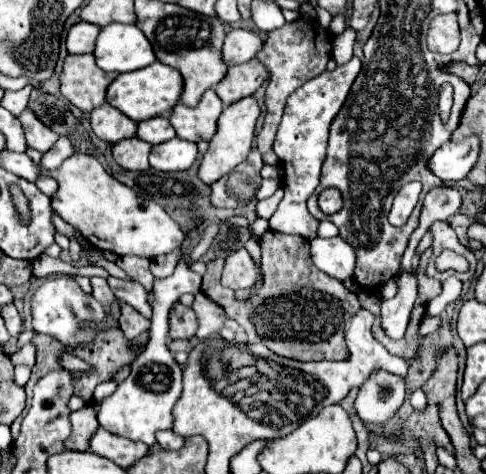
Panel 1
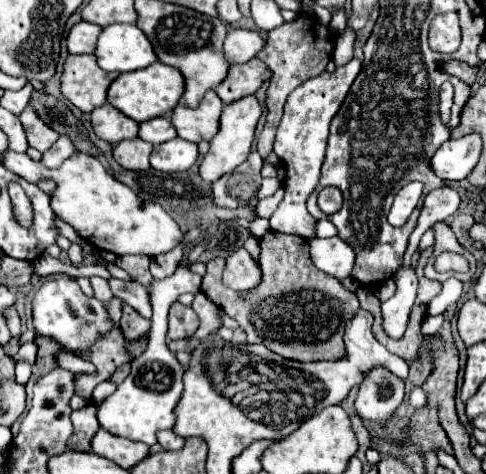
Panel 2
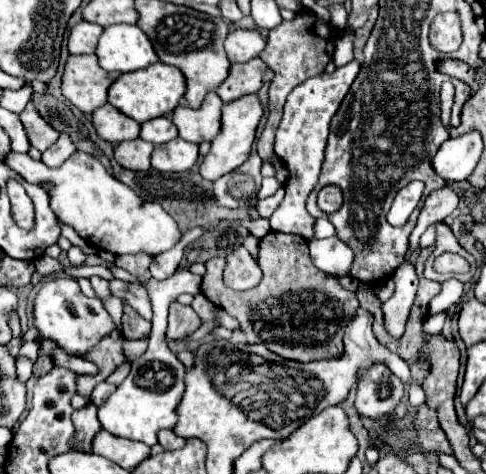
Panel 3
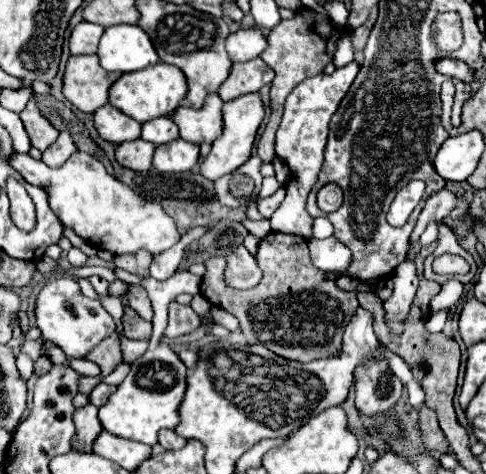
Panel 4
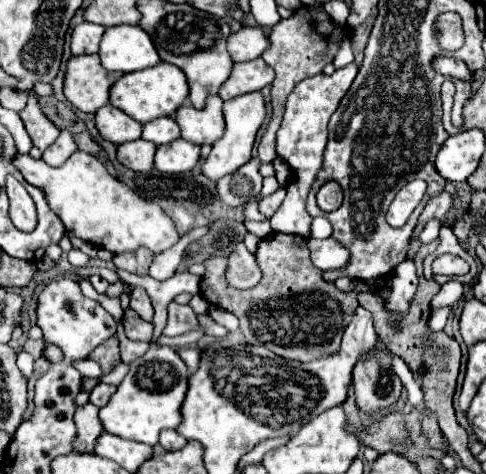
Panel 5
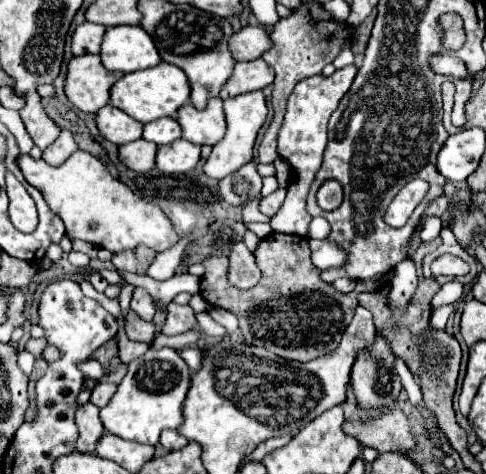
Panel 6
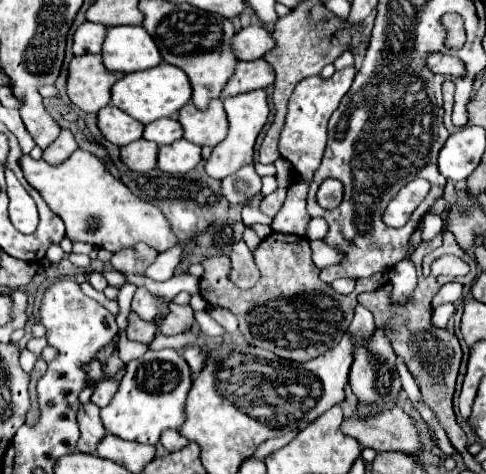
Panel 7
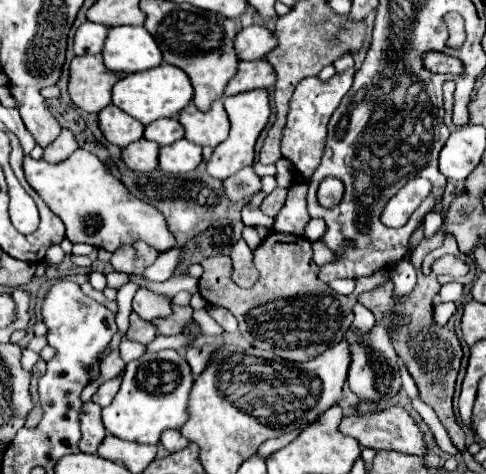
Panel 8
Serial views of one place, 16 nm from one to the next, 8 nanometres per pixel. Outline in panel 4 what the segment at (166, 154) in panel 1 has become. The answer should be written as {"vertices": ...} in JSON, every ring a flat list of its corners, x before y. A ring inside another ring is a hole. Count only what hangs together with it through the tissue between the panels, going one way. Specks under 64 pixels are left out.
{"vertices":[[176,138,168,144,156,146,152,166,158,172,186,172,198,162,198,154,198,144]]}

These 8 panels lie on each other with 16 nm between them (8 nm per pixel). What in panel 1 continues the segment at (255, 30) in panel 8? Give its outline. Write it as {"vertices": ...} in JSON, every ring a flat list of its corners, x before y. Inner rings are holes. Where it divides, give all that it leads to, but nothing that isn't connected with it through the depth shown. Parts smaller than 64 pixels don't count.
{"vertices":[[234,28,224,38,224,48,222,48,224,62,228,66,248,62,250,58,254,58,258,54,260,48,262,48,262,40,258,38,258,34]]}

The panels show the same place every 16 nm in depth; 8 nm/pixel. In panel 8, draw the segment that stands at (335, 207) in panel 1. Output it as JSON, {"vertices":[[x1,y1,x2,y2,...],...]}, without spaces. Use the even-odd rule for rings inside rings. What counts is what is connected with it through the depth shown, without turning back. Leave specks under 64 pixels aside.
{"vertices":[[326,178,320,188,318,188,318,202,324,206,324,208,334,208,340,204,342,200,342,192,344,192,344,186,340,180,336,178]]}

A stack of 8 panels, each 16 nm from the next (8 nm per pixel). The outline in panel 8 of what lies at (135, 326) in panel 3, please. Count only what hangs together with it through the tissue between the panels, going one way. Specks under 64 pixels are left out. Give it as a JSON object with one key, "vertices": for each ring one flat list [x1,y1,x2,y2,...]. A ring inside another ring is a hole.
{"vertices":[[136,312,130,314,130,330,126,332,128,340,140,342,140,344,150,344,156,336,156,326,152,322,140,320,140,316,136,316]]}

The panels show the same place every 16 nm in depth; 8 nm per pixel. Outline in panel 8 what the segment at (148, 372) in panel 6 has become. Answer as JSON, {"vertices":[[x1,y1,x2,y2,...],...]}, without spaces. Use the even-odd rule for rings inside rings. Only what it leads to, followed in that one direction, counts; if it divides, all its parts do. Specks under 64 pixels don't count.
{"vertices":[[176,350,146,352,142,358,126,364,126,372,118,394,114,396,110,406,102,408,104,428,122,440,156,444,160,440,162,430,178,430,184,424,184,420,188,420,186,402,188,392,192,388,192,380,194,376,190,372,188,362]]}

